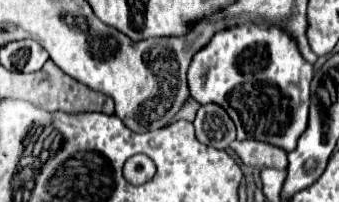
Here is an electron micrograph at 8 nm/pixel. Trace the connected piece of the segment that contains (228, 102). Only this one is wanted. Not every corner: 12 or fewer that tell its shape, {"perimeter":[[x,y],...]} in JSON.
{"perimeter":[[271,23],[217,31],[191,97],[237,140],[295,149],[313,65]]}

